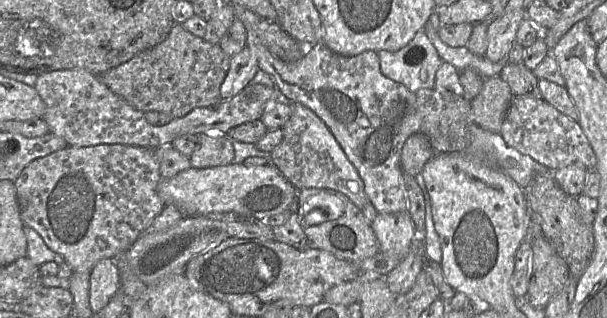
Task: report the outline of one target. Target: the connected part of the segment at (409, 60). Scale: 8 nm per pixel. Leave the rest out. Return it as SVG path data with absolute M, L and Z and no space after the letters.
M421 30L403 48L396 52L380 50L381 73L416 93L422 88L434 88L435 76L443 60Z

